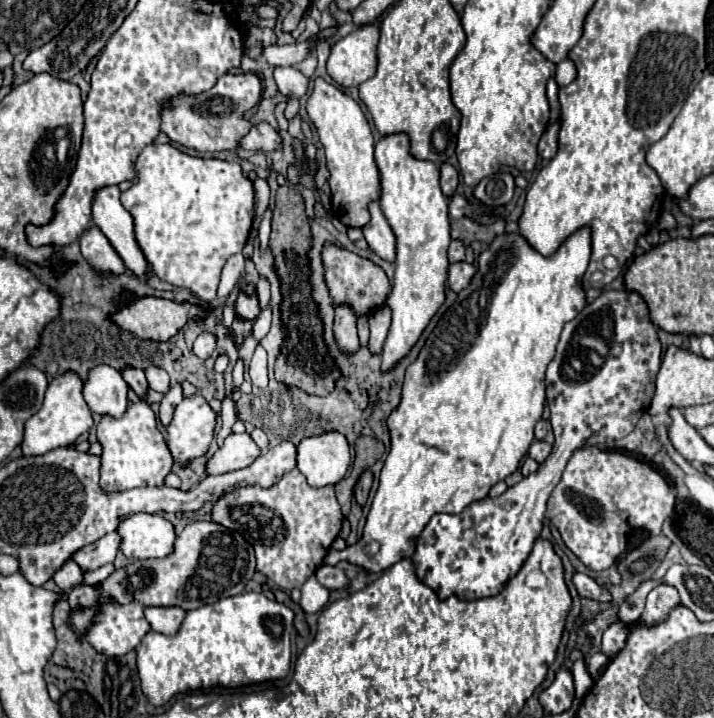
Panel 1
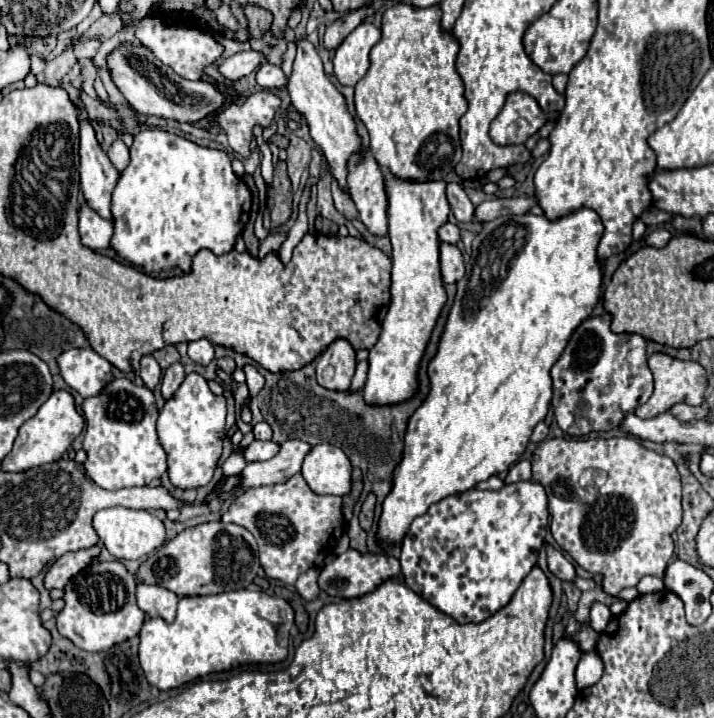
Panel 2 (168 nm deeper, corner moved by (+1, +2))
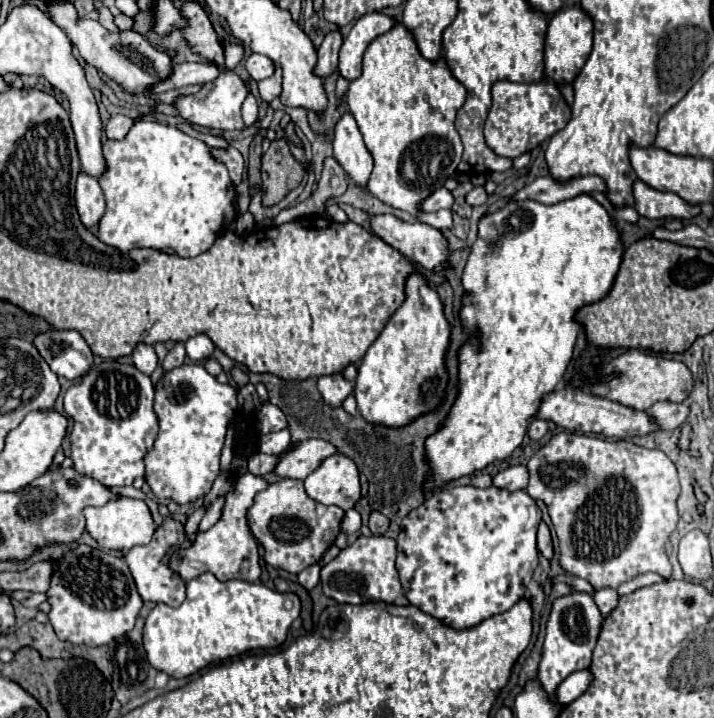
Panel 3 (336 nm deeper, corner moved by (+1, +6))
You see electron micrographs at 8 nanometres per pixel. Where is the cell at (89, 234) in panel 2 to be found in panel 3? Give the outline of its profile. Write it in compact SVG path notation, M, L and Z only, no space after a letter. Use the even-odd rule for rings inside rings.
M83 171L79 173L75 183L75 207L85 227L97 225L101 215L105 213L105 199L97 179L85 175Z

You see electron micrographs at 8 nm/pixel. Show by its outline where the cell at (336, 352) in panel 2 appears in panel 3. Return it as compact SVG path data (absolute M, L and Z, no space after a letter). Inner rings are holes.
M341 373L325 375L325 377L319 377L317 381L319 381L321 397L325 403L329 403L329 407L341 407L341 403L353 393L353 385L345 381Z

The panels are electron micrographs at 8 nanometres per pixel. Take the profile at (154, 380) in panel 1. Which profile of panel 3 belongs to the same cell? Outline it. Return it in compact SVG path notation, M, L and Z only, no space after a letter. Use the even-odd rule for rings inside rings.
M139 343L131 355L135 367L145 373L145 375L151 375L157 367L157 355L155 355L155 349L153 345L147 345L147 343Z

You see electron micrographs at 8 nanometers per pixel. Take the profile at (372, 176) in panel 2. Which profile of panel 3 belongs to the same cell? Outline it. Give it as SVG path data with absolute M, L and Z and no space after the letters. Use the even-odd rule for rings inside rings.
M343 113L335 125L333 157L359 187L365 187L373 171L373 159L363 143L363 135L351 113Z

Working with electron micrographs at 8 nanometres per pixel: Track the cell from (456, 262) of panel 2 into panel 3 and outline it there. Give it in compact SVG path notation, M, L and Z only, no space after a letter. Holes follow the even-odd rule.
M371 215L371 217L369 217L369 227L371 227L373 233L379 235L385 243L389 243L391 247L399 249L409 261L421 265L423 269L433 271L433 273L441 273L441 271L445 269L445 263L447 263L447 259L449 259L447 241L443 239L443 235L441 235L435 227L429 227L429 225L421 223L421 221L407 223L407 221L397 219L395 215Z

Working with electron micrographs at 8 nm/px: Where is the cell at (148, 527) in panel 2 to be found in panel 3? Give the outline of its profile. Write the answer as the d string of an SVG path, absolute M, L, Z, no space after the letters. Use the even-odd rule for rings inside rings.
M117 497L101 507L85 507L85 529L103 551L129 551L135 545L147 545L155 533L149 507L141 499Z

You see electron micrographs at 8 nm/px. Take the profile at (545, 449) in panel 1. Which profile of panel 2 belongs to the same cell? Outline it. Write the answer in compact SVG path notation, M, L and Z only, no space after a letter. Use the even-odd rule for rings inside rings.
M625 435L625 437L613 437L613 439L551 439L551 441L541 441L539 447L533 451L533 481L539 481L545 491L547 491L547 497L549 497L549 515L551 515L551 533L553 533L553 539L559 543L559 547L563 551L567 551L577 565L581 565L585 571L597 575L601 573L603 575L603 589L609 593L609 595L617 595L619 591L627 589L627 587L635 587L645 575L653 575L653 577L663 577L665 573L665 567L669 563L669 559L673 557L673 531L681 525L681 515L683 515L683 509L681 509L681 479L679 479L679 471L675 467L675 463L661 455L661 453L655 453L655 451L647 451L635 437L631 435ZM585 469L603 469L607 473L607 495L589 495L581 485L579 485L579 477Z

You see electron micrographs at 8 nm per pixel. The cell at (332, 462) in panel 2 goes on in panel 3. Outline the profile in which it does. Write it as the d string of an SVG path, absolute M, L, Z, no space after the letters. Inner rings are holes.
M341 453L331 455L305 479L305 489L311 499L349 511L361 497L357 465Z

